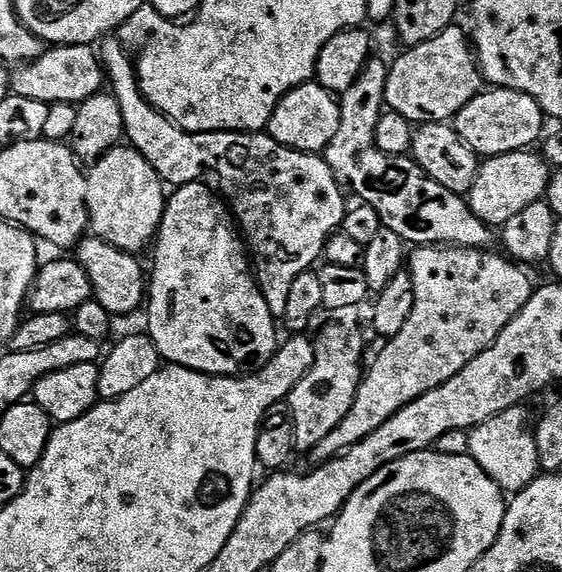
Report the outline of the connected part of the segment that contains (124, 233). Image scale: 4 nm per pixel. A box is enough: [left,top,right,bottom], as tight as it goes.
[85,144,165,255]

